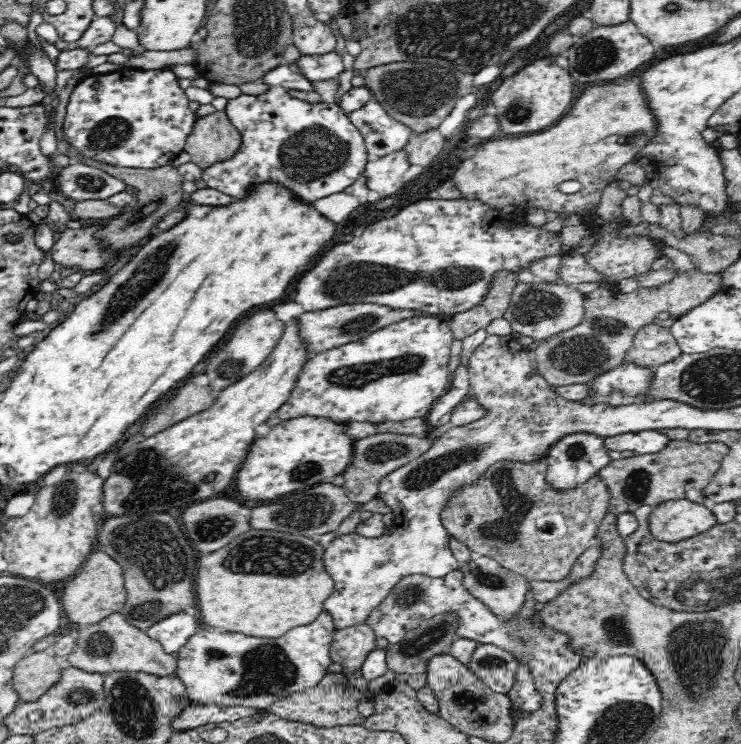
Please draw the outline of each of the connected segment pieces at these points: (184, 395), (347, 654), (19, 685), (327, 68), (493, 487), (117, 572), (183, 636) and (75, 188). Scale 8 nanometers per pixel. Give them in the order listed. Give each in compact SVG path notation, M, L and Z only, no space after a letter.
M188 380L181 386L182 388L174 394L174 398L166 406L162 406L154 416L148 418L148 422L142 428L142 434L146 438L150 438L152 434L158 434L160 430L174 426L193 414L210 408L216 400L216 393L209 385L199 386Z
M359 624L334 632L330 659L340 662L344 675L358 674L365 658L376 650L376 635L370 625Z
M50 650L29 652L14 666L13 686L20 703L35 702L59 682L62 666Z
M336 51L328 54L306 56L302 54L296 62L298 73L312 82L318 80L337 80L341 72L344 72L344 64L340 54Z
M546 456L534 462L496 462L476 484L462 486L442 510L444 528L451 537L463 542L471 552L493 558L504 568L526 577L526 580L559 581L566 579L576 559L595 541L604 515L611 510L610 493L602 479L595 475L572 490L554 490L546 483Z
M104 552L90 554L82 570L70 582L66 582L61 603L69 620L79 625L96 624L102 618L118 613L126 604L122 566Z
M178 612L172 616L168 615L168 618L150 626L145 632L162 644L166 654L174 654L188 642L192 634L199 629L198 626L200 624L197 614Z
M71 162L62 168L56 189L73 201L107 200L124 192L127 184L119 177L82 162Z

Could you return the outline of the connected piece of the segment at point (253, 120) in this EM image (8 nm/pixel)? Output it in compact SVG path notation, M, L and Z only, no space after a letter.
M269 87L258 96L241 94L228 100L224 112L232 126L240 131L242 142L228 160L214 162L202 170L202 179L208 188L219 190L235 200L249 196L260 182L278 182L286 190L292 190L302 202L314 202L347 189L365 171L368 150L364 136L336 103L308 102L292 97L284 87Z

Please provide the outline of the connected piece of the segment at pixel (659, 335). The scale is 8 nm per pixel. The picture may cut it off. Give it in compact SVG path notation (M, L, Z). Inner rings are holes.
M652 323L643 326L636 334L634 343L626 354L625 362L633 362L636 366L657 367L666 362L672 362L672 359L678 358L682 353L682 349L680 349L674 336L672 336L671 330Z

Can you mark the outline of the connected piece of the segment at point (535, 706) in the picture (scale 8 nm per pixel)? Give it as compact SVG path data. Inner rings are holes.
M518 662L516 672L515 686L507 696L512 702L513 711L518 715L530 715L533 711L540 709L543 699L533 685L532 675L521 662Z

